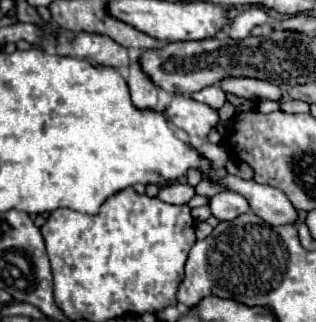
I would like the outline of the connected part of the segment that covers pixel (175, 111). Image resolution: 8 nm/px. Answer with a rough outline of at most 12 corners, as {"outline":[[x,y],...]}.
{"outline":[[175,96],[169,120],[191,138],[225,136],[219,112],[193,98]]}

